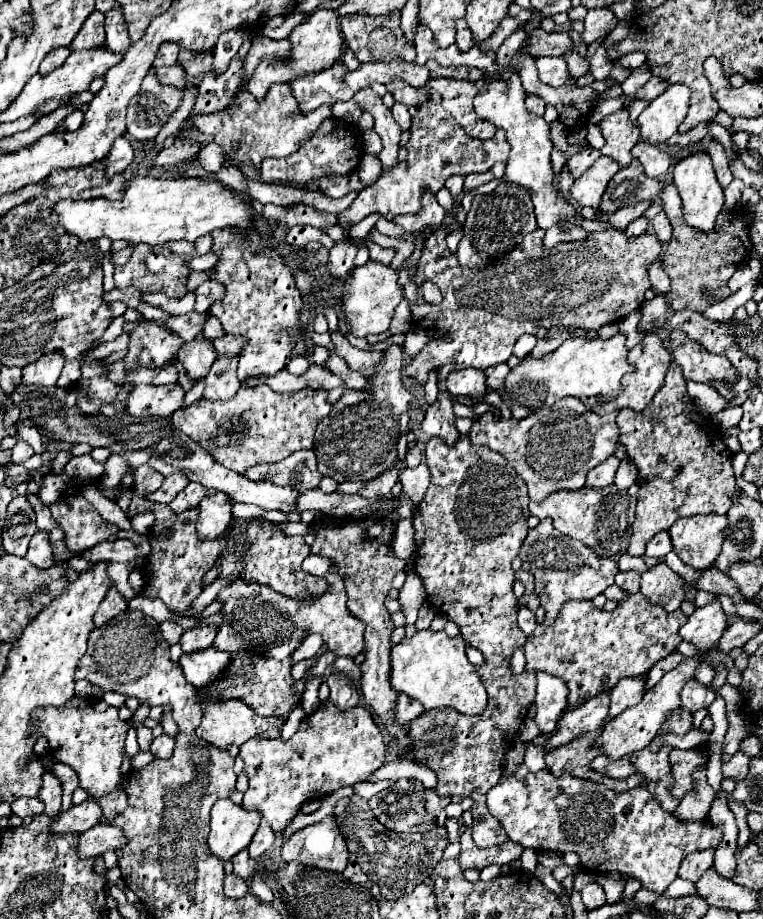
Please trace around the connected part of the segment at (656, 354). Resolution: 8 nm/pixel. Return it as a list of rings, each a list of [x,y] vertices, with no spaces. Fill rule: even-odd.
[[[652,332],[652,334],[646,334],[646,338],[644,338],[642,344],[638,344],[638,346],[634,346],[634,348],[630,350],[628,362],[634,366],[634,370],[628,372],[628,374],[622,378],[622,392],[620,392],[614,400],[606,402],[606,404],[598,404],[594,397],[581,398],[581,401],[589,410],[594,410],[596,414],[618,412],[618,410],[622,410],[622,408],[630,408],[630,410],[634,410],[634,412],[642,412],[642,410],[650,404],[650,400],[654,398],[654,394],[660,390],[660,386],[664,386],[664,374],[666,374],[666,370],[668,370],[668,366],[670,366],[670,362],[672,362],[672,356],[670,356],[670,352],[664,348],[660,336],[658,336],[656,332]]]

